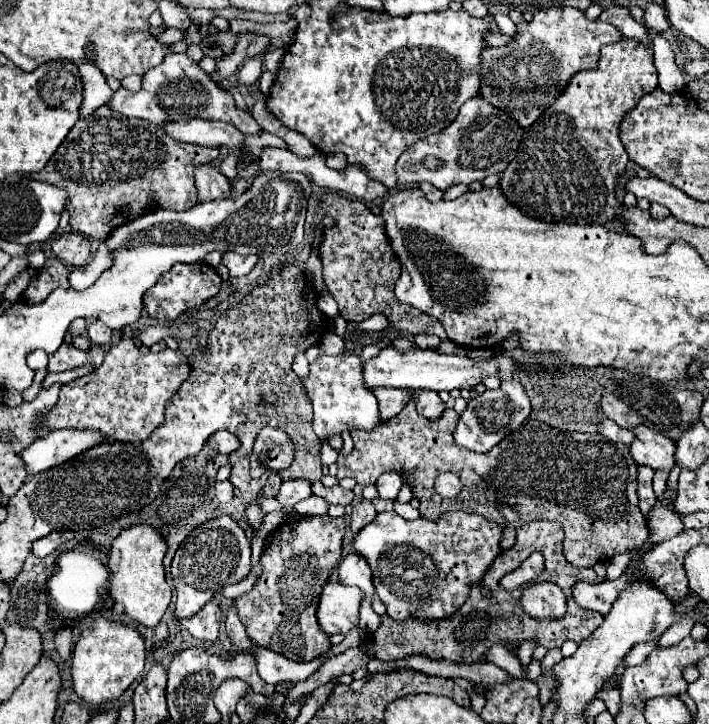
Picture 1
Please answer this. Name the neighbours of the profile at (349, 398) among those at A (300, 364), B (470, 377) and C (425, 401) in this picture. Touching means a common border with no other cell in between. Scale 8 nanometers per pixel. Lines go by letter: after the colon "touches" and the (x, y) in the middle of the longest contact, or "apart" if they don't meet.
A: touches (308, 374)
B: touches (363, 379)
C: apart

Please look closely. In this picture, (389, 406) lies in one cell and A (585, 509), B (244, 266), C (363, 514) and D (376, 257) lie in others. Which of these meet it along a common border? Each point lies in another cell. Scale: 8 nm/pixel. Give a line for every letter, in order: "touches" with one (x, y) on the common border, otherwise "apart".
A: touches (400, 411)
B: apart
C: apart
D: apart

